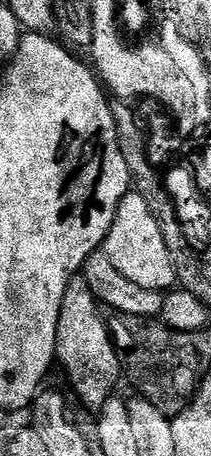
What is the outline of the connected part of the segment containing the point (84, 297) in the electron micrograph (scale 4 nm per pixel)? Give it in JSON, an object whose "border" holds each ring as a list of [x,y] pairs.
{"border":[[[74,277],[67,285],[67,293],[63,297],[63,305],[59,313],[59,329],[57,330],[57,357],[59,367],[65,370],[69,383],[73,386],[75,394],[81,398],[85,407],[90,407],[93,413],[100,412],[101,407],[107,405],[109,399],[114,398],[117,382],[122,382],[121,359],[117,356],[117,347],[113,337],[109,334],[109,325],[106,316],[101,316],[102,304],[93,292],[88,280],[84,277]]]}

